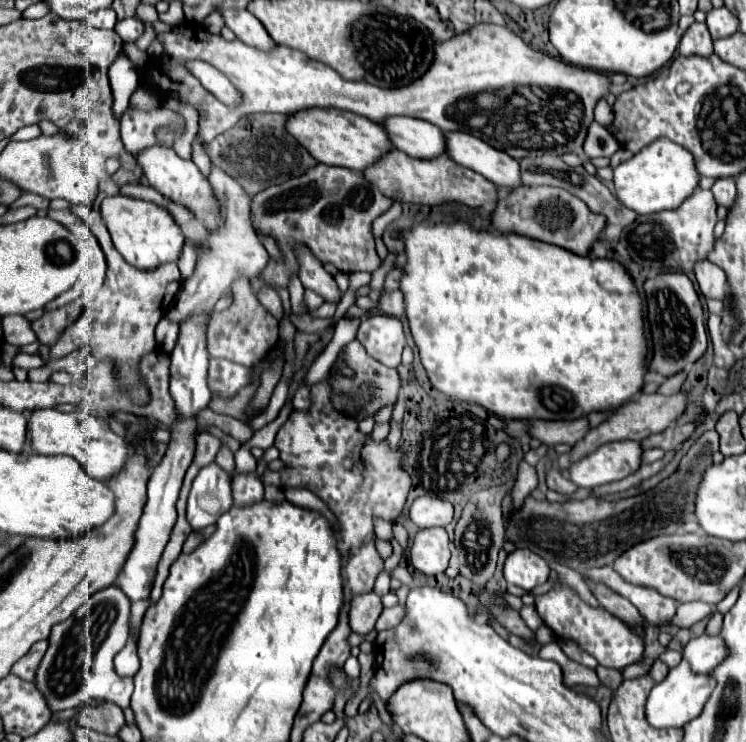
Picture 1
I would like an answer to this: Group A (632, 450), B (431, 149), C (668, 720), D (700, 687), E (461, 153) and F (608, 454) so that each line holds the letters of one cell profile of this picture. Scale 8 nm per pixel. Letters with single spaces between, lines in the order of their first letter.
A F
B
C D
E

